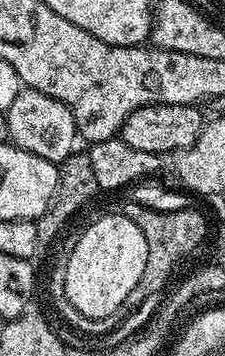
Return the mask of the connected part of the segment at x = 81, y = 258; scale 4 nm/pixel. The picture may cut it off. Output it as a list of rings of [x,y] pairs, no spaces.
[[[118,214],[103,216],[100,220],[95,220],[79,236],[79,241],[71,248],[71,253],[67,256],[67,269],[61,272],[61,277],[65,282],[65,294],[67,300],[80,316],[100,320],[109,318],[118,313],[118,308],[122,309],[127,297],[132,293],[133,288],[141,282],[141,274],[145,274],[145,262],[149,254],[149,246],[145,246],[145,234],[129,218]]]

